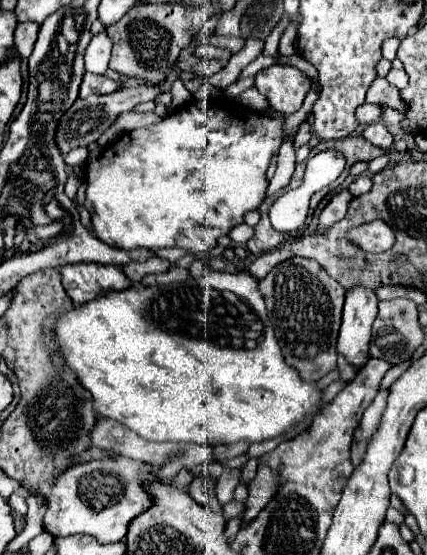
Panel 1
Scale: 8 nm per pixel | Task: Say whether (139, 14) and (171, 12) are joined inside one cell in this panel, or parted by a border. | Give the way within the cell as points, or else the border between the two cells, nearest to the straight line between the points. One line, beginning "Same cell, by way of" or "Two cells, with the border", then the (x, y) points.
Same cell, by way of (155, 8)

